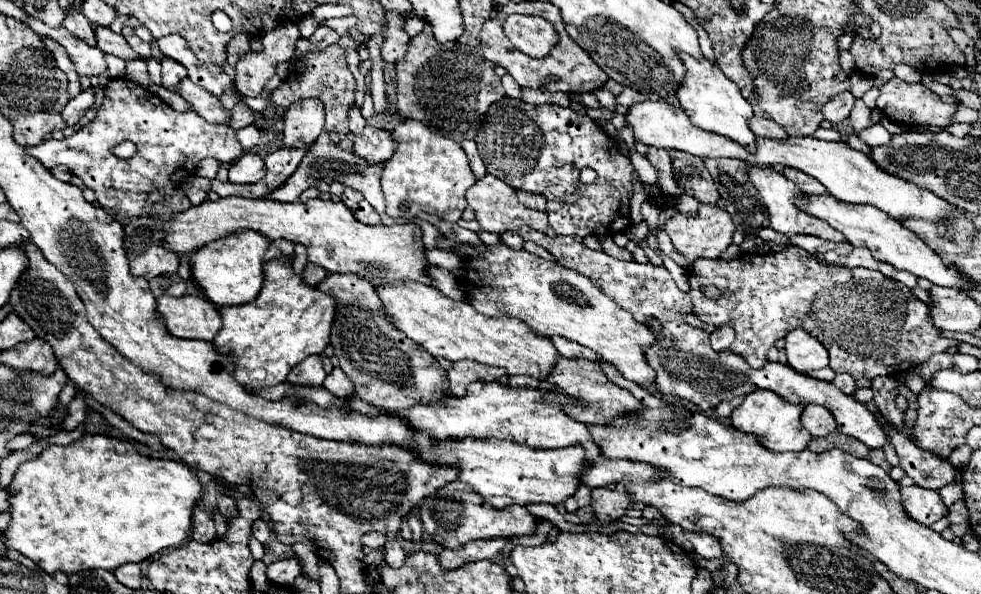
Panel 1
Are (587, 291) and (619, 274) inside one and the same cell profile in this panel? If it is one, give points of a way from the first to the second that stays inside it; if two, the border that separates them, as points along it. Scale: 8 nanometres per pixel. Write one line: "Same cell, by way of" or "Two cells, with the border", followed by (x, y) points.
Two cells, with the border (557, 262), (564, 267), (588, 276), (592, 283), (597, 285), (610, 299), (613, 299), (620, 307), (632, 313), (638, 323), (649, 327)

